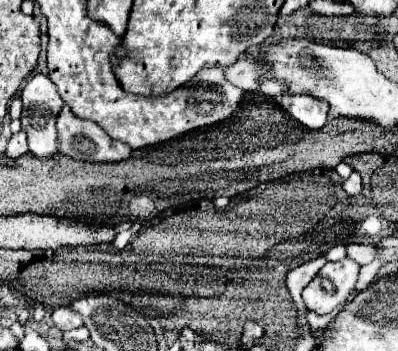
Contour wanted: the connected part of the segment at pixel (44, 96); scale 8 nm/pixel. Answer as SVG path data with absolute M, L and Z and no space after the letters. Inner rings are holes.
M34 75L26 81L22 89L22 131L28 135L28 151L40 159L52 159L56 157L58 151L58 133L56 133L56 117L64 105L62 97L56 91L56 85L50 81L48 75Z

